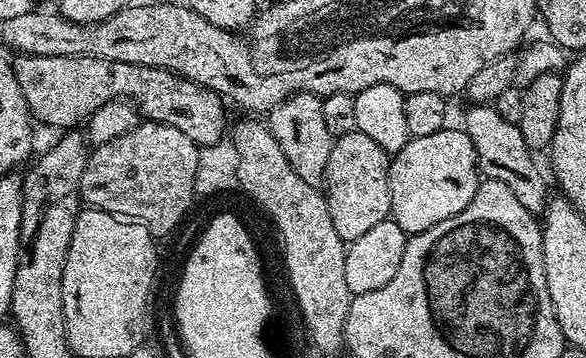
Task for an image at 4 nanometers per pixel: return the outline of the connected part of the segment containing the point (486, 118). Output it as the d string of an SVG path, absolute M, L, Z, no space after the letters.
M475 104L467 107L466 117L460 121L461 127L472 138L472 146L478 155L479 173L487 180L504 182L512 194L516 194L524 205L524 210L535 214L545 213L548 208L546 196L546 176L538 169L535 153L531 152L524 134L520 134L518 125L500 118L497 107L490 104Z

